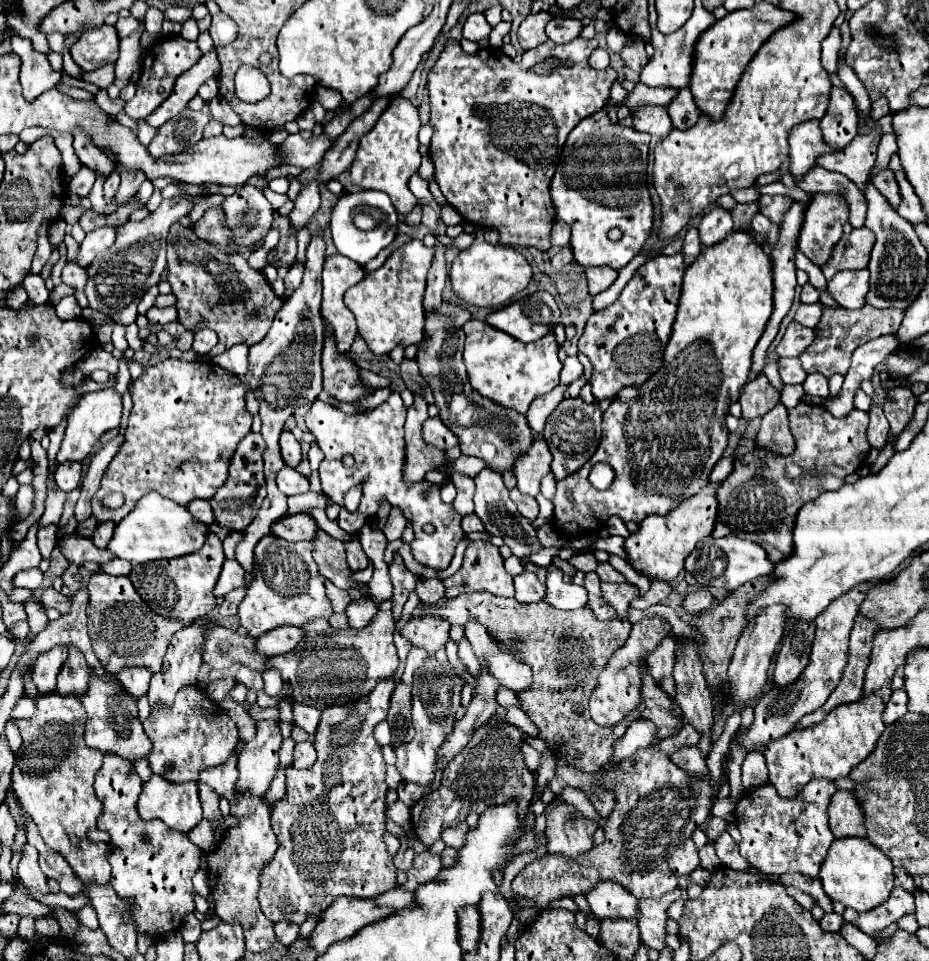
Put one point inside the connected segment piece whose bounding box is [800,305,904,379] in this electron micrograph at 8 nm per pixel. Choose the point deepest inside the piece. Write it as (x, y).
(840, 331)

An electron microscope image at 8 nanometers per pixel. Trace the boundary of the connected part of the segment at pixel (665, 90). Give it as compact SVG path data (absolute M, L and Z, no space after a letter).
M638 83L636 89L632 93L628 93L626 99L626 107L630 111L636 111L638 107L646 107L646 105L670 105L670 101L676 97L678 89L672 87L648 87L644 83Z

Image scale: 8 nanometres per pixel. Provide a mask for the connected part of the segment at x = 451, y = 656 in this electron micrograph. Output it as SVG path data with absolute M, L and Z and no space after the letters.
M449 639L445 649L448 661L454 666L456 673L474 688L476 686L475 678L467 671L465 665L458 657L458 644L452 639Z

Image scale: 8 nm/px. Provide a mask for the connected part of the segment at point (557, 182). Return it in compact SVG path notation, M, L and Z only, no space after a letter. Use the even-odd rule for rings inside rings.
M598 111L586 119L582 119L570 133L560 165L550 185L552 201L556 207L556 215L572 227L572 251L574 261L582 267L612 267L622 269L626 267L632 257L636 257L646 243L650 229L652 229L652 201L646 187L646 167L648 167L648 143L650 135L640 133L632 127L622 127L618 123L610 123L604 111ZM618 227L622 231L620 241L610 241L608 231Z

